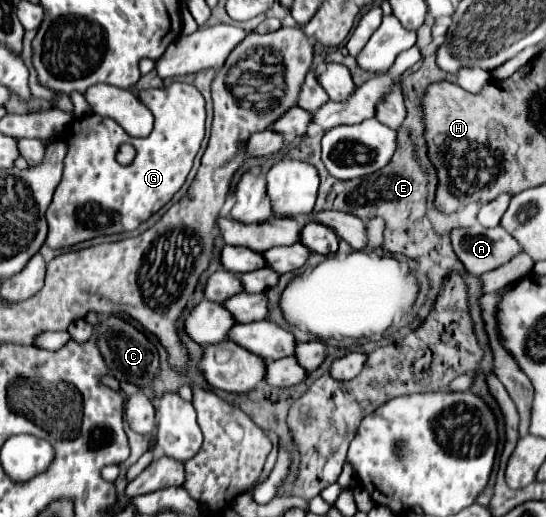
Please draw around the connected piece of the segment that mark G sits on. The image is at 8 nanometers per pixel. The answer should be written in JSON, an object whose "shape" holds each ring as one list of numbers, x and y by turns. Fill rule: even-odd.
{"shape":[[173,83,165,89,149,89,149,91,139,91,137,93,141,101,151,109,155,117,155,127,149,137,135,139,127,137,127,133,111,119,101,119,99,115,83,115,75,117,67,131,63,131,63,139,69,145,67,157,65,157,65,169,63,169,63,179,55,189,53,203,47,209,47,223,49,223,49,235,45,245,51,249,61,249,61,247,71,247,75,243,89,241,99,235,113,235,121,231,133,231,137,229,143,221,147,221,153,213,157,213,171,197,181,189,185,183,193,159,201,147,201,141,205,137,205,101,203,95,189,83],[123,143,131,143,137,149,137,155,129,167,121,167,115,161,117,147]]}

